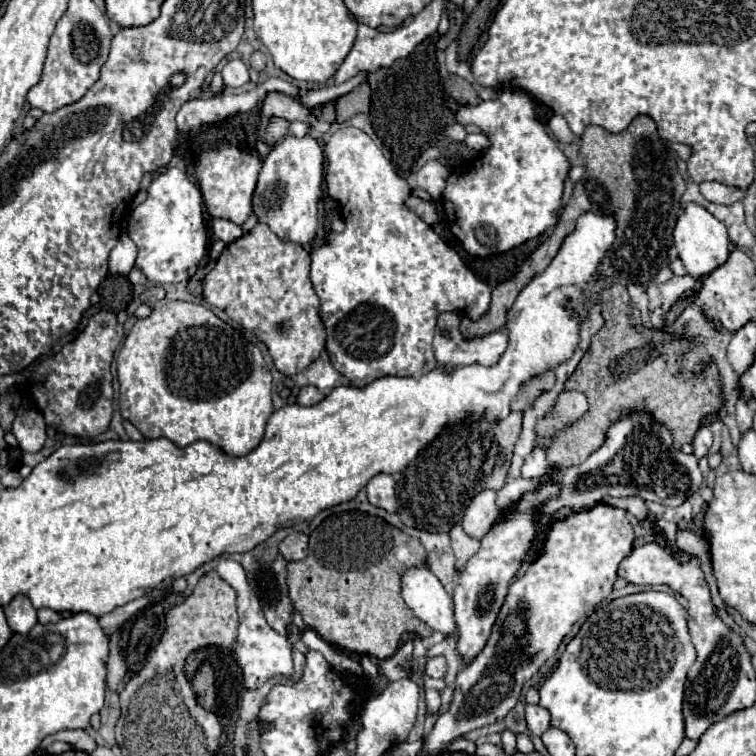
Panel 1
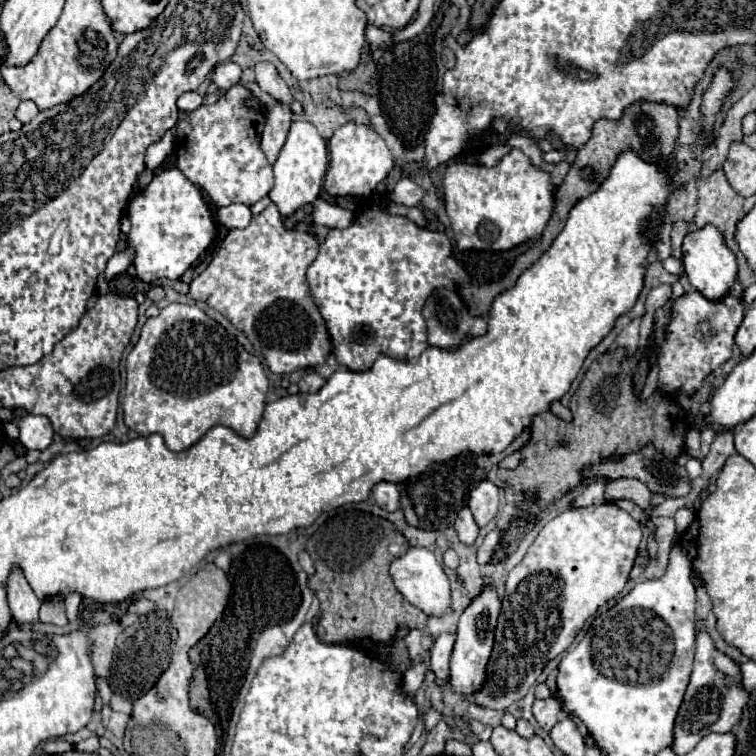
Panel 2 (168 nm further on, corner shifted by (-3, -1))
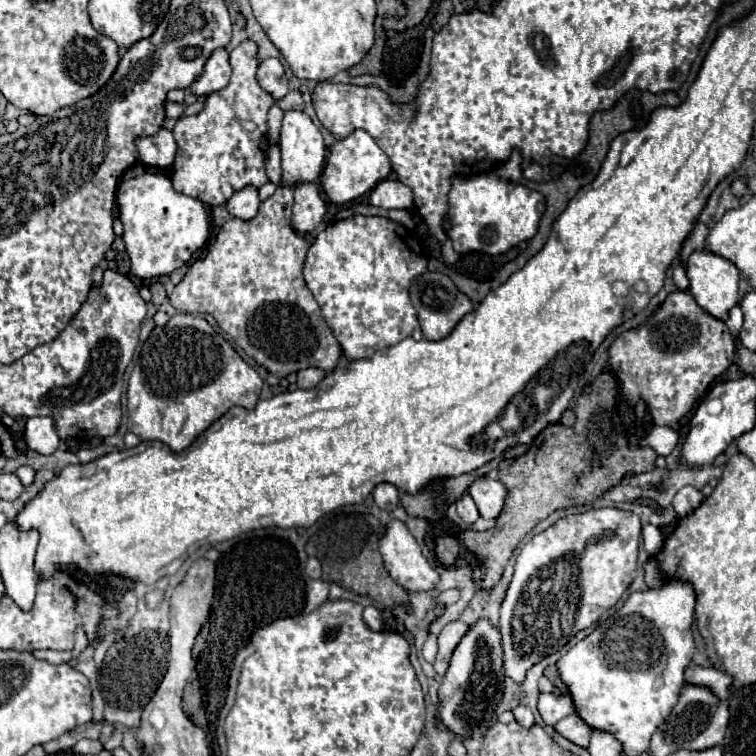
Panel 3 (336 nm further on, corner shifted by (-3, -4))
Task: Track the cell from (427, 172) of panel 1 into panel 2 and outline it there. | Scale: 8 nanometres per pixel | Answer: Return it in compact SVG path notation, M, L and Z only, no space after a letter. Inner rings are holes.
M402 177L396 183L396 187L392 189L392 193L388 195L388 199L394 203L402 203L402 205L420 205L424 195L426 195L426 191L418 183L414 183L408 177Z

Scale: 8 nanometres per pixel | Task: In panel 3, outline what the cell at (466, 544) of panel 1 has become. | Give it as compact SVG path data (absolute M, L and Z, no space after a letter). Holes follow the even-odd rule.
M464 492L464 496L456 502L456 506L458 506L458 516L466 524L472 524L472 522L476 522L480 518L478 508L476 508L476 504L474 504L474 500L472 500L472 496L468 492Z

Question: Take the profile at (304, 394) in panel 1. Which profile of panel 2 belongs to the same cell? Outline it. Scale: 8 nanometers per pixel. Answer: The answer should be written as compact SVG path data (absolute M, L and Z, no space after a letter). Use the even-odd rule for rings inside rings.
M308 373L298 383L300 393L316 393L322 389L322 385L324 385L324 379L318 373Z

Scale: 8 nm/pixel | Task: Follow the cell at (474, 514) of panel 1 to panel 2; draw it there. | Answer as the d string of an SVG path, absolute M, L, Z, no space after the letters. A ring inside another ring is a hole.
M482 481L480 485L476 485L476 489L472 489L468 507L470 507L478 527L488 525L496 517L498 503L500 503L498 493L500 493L500 489L490 481Z

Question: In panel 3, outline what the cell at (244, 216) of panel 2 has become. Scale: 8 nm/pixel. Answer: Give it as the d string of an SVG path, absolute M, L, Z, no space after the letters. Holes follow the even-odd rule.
M246 186L240 192L234 192L232 198L226 202L226 208L232 216L242 218L242 220L250 220L256 216L260 206L260 198L258 198L258 188L256 186Z

